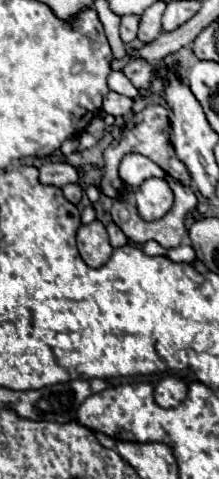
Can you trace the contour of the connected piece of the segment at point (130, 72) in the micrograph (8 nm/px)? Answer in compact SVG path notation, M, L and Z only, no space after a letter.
M136 59L132 63L126 63L122 67L122 73L130 79L130 83L136 89L148 89L150 87L150 79L152 79L152 65L150 63Z

